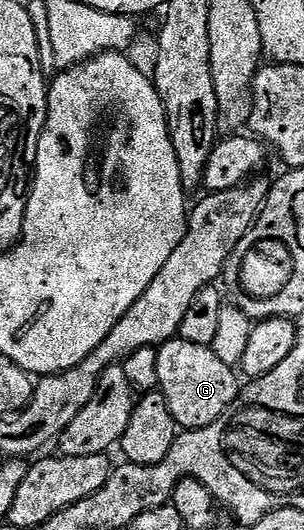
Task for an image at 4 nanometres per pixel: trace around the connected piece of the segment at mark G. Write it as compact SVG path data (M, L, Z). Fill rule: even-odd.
M179 339L165 341L159 346L158 386L181 430L201 429L214 423L232 405L238 396L237 370L222 363L216 352L206 345L186 343Z

